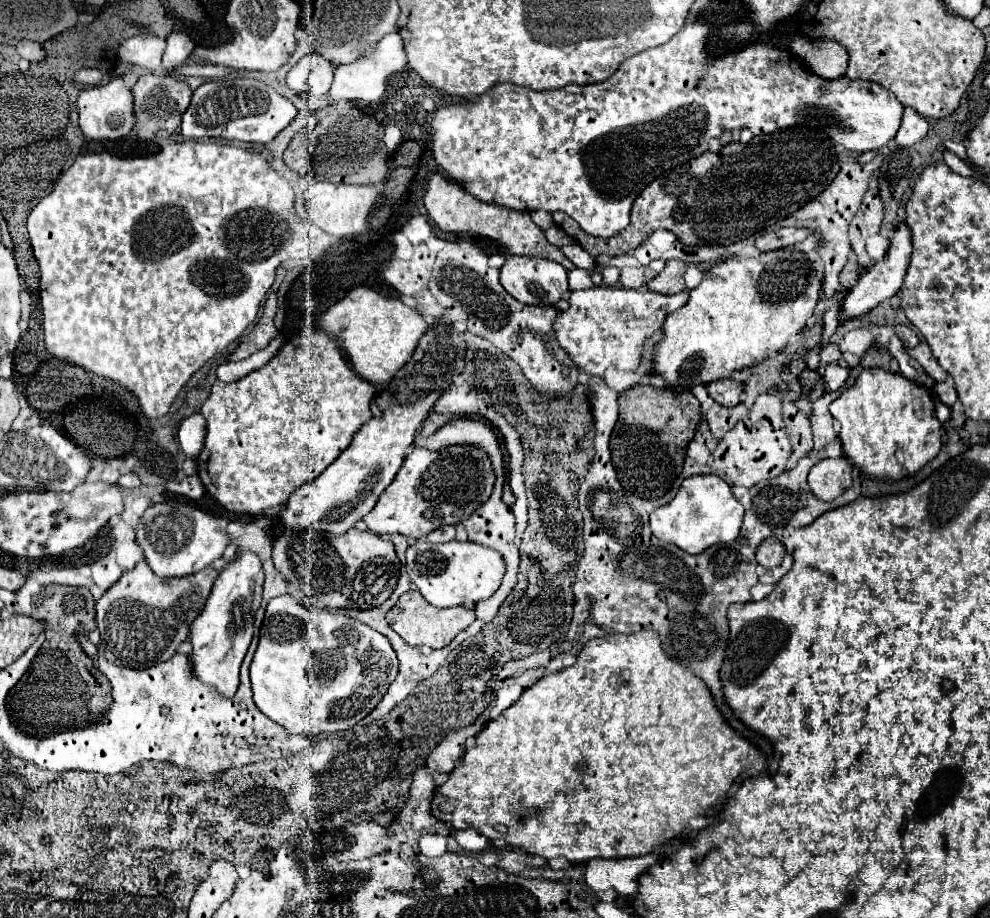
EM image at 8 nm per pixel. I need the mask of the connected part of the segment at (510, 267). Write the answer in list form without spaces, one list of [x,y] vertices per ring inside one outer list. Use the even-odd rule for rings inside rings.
[[[510,256],[506,258],[500,270],[502,286],[522,304],[536,304],[536,306],[552,306],[564,294],[570,292],[568,288],[568,272],[564,266],[546,260],[546,258],[524,258],[524,256]]]

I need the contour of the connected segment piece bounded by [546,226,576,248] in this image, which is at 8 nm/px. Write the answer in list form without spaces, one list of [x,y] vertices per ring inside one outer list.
[[[550,226],[550,228],[546,230],[546,238],[548,238],[554,246],[558,246],[558,248],[562,248],[562,246],[566,246],[566,244],[576,244],[574,238],[570,238],[562,228],[556,228],[556,226]]]

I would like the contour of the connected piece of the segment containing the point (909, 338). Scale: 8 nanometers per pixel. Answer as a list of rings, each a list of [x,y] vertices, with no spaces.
[[[896,326],[894,332],[896,332],[898,338],[904,342],[906,348],[914,348],[914,346],[918,346],[918,342],[920,342],[918,334],[916,334],[910,326]]]

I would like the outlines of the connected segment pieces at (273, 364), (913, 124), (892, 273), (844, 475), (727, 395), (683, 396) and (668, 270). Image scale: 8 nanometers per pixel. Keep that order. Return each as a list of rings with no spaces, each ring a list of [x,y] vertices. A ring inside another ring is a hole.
[[[306,326],[286,340],[280,352],[260,370],[236,382],[214,382],[210,398],[200,410],[206,418],[206,440],[198,456],[198,476],[228,512],[260,514],[266,508],[286,504],[296,488],[320,476],[350,446],[354,434],[372,418],[370,402],[374,394],[374,384],[358,378],[344,360],[338,342],[330,334]]]
[[[904,108],[902,114],[902,124],[900,130],[896,134],[896,142],[902,146],[912,146],[916,142],[920,142],[928,132],[928,122],[924,116],[920,116],[916,110],[912,108]]]
[[[902,222],[900,228],[896,230],[896,234],[890,238],[886,256],[882,260],[878,260],[872,268],[868,268],[864,272],[864,276],[858,280],[858,284],[854,288],[850,288],[848,296],[842,302],[842,320],[862,316],[862,314],[870,312],[874,306],[878,306],[880,302],[892,298],[902,288],[902,280],[904,280],[908,264],[910,264],[910,254],[912,254],[912,236],[910,236],[908,224]]]
[[[846,458],[820,460],[808,474],[810,492],[824,502],[838,498],[852,486],[852,464]]]
[[[728,378],[728,380],[714,380],[712,384],[706,386],[708,394],[722,406],[736,406],[740,404],[740,394],[742,394],[742,384]]]
[[[638,384],[620,394],[620,414],[610,440],[612,464],[620,484],[630,492],[638,488],[640,498],[664,496],[682,472],[684,460],[680,460],[680,456],[686,456],[686,446],[694,438],[700,418],[700,402],[688,390],[678,392]]]
[[[668,260],[666,268],[656,274],[646,288],[652,292],[660,292],[660,294],[678,294],[682,292],[682,288],[686,288],[684,284],[684,272],[686,272],[686,264],[680,260]]]

